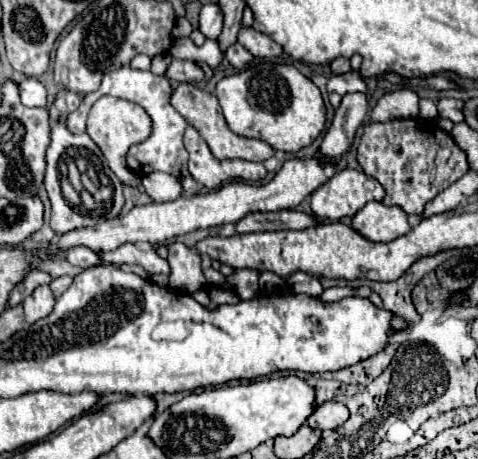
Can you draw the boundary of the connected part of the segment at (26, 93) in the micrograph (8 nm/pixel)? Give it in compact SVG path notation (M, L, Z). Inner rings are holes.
M25 78L19 84L19 90L21 90L21 102L25 106L41 106L41 108L45 108L47 92L45 92L45 86L37 78Z

